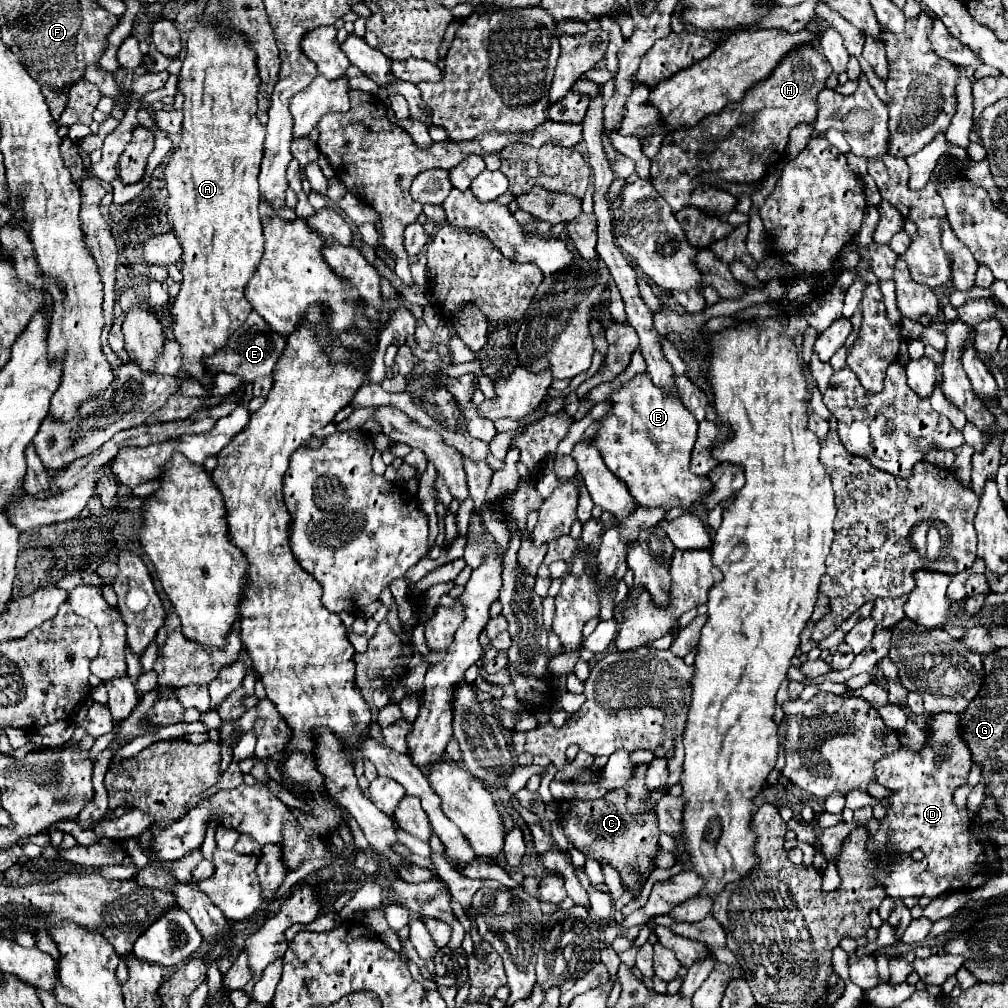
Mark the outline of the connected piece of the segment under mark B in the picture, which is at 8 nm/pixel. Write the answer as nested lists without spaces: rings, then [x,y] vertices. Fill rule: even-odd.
[[[648,373],[636,375],[620,391],[614,391],[610,401],[614,407],[608,413],[608,417],[602,419],[602,429],[596,433],[596,439],[592,443],[600,451],[606,467],[618,479],[622,479],[626,483],[630,495],[636,499],[636,503],[642,507],[660,507],[664,511],[674,509],[674,507],[688,511],[692,507],[702,505],[704,497],[712,491],[712,481],[710,481],[710,477],[700,477],[690,471],[698,421],[682,405],[682,401],[672,399],[672,395],[664,395],[664,391],[654,387],[652,379],[648,379]]]

